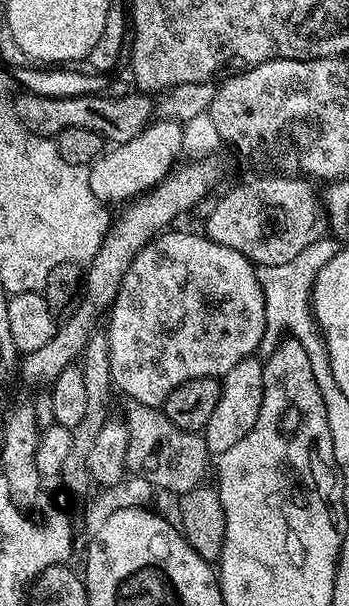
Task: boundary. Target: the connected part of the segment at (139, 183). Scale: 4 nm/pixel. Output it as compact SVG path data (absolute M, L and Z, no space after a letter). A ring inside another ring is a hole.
M157 118L133 140L116 143L104 151L88 167L89 186L93 196L106 206L117 202L129 202L146 193L163 181L174 169L178 156L182 155L183 124L173 119Z

